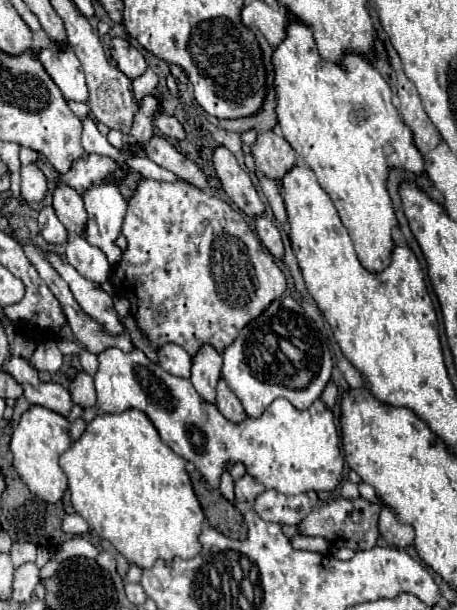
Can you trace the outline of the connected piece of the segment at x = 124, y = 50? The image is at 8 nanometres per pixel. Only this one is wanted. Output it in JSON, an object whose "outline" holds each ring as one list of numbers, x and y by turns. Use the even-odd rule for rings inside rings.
{"outline":[[112,38,110,54,118,64,118,70,124,72,130,80,146,72,146,60,140,50,136,50,126,38]]}

